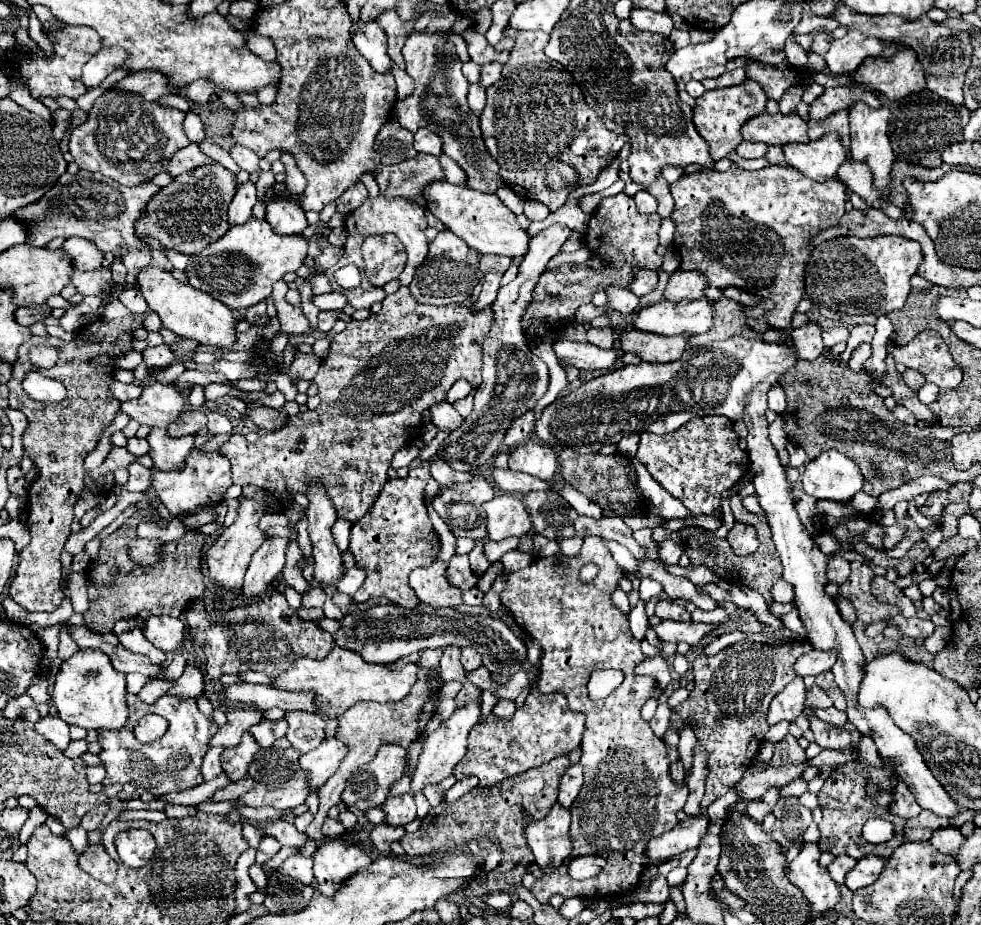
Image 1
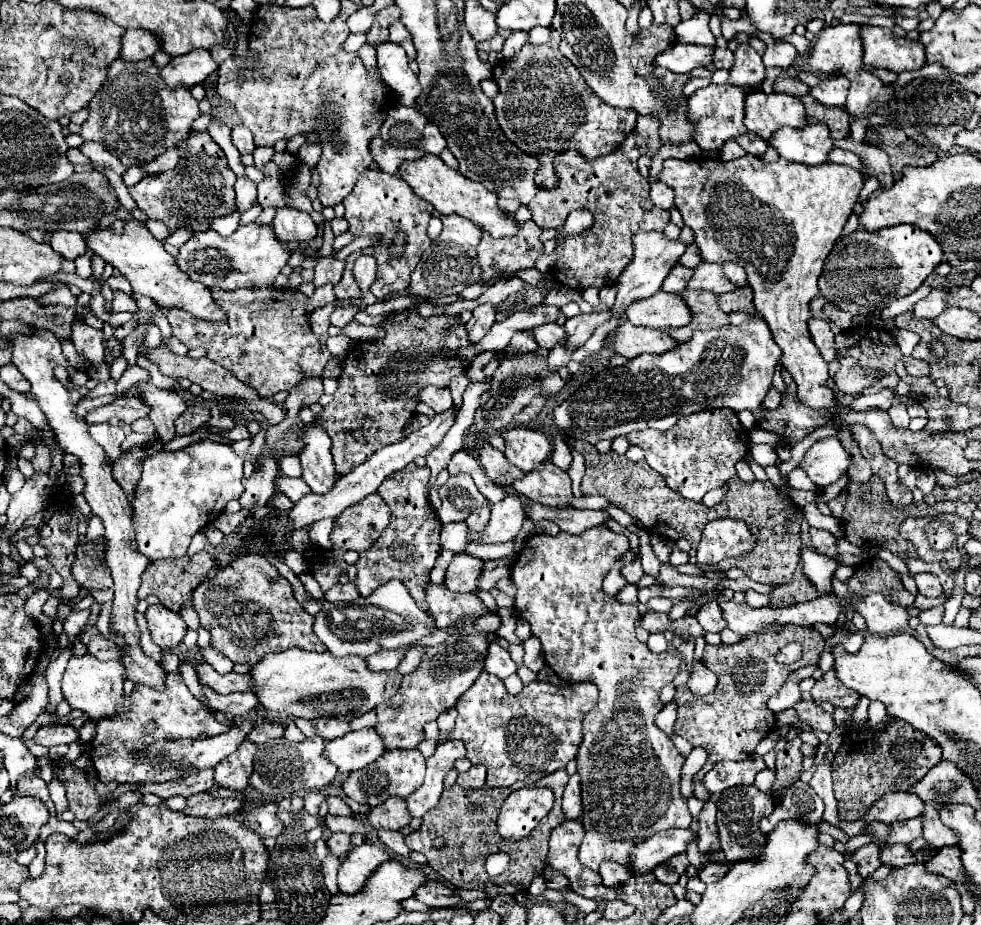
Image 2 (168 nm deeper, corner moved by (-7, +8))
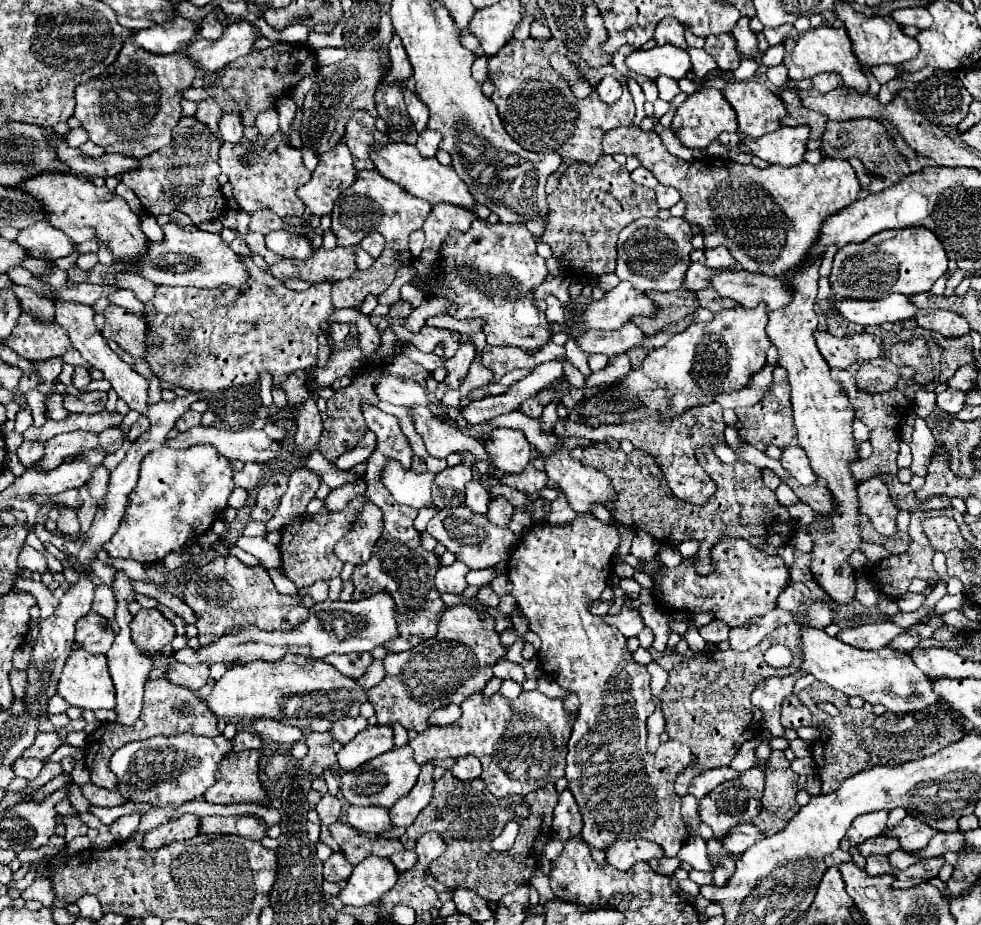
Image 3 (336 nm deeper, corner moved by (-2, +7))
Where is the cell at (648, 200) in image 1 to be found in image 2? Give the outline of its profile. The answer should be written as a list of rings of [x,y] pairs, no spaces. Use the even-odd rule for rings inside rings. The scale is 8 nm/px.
[[[654,182],[652,186],[650,186],[650,200],[658,206],[658,208],[664,208],[664,210],[670,210],[674,204],[672,204],[672,200],[674,200],[674,192],[672,192],[672,188],[668,188],[666,184],[662,184],[662,182]]]

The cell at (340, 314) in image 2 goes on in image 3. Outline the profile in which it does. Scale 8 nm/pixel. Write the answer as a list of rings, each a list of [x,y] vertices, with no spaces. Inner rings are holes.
[[[333,323],[331,325],[331,339],[333,341],[341,343],[341,341],[347,339],[347,335],[349,335],[349,325],[347,323]]]

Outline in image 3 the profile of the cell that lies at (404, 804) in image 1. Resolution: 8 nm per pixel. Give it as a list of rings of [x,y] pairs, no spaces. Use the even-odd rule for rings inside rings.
[[[351,805],[345,813],[347,823],[363,833],[383,833],[391,829],[391,821],[389,821],[389,811],[381,809],[381,807],[355,807]]]

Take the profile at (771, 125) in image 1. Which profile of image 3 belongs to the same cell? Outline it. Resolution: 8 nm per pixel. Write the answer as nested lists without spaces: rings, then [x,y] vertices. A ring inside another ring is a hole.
[[[757,79],[735,81],[721,89],[727,103],[737,113],[739,131],[749,137],[761,137],[779,127],[779,119],[785,117],[783,101]]]

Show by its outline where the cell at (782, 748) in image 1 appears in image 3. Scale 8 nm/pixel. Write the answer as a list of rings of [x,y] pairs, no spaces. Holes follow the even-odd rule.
[[[773,751],[767,759],[765,791],[761,797],[761,813],[751,821],[763,837],[771,837],[785,829],[785,825],[799,811],[795,795],[799,791],[799,775],[791,771],[791,763],[785,759],[783,751]]]

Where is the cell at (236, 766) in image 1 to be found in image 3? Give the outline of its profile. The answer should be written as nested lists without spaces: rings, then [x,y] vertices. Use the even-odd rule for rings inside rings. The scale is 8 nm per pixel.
[[[241,751],[223,757],[217,769],[217,781],[207,789],[203,799],[217,805],[269,803],[271,799],[259,781],[259,757],[261,751]]]

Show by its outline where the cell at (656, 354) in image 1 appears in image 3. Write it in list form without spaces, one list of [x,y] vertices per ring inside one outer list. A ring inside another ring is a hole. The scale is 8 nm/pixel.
[[[625,323],[621,329],[617,331],[595,331],[589,329],[585,333],[581,333],[575,343],[581,351],[593,355],[593,353],[603,353],[607,357],[613,357],[617,353],[625,353],[629,347],[633,345],[641,345],[645,339],[643,331],[633,325],[633,323]]]

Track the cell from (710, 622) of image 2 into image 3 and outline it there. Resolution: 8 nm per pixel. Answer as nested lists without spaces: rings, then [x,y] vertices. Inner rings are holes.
[[[711,621],[709,625],[701,627],[701,637],[707,641],[707,643],[721,643],[721,641],[727,641],[729,639],[729,627],[723,623],[723,621]]]

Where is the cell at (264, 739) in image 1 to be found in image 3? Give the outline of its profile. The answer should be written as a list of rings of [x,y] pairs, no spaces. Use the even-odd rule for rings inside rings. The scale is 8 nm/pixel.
[[[239,731],[235,737],[233,737],[233,747],[231,751],[237,753],[237,751],[245,751],[245,749],[261,749],[261,737],[255,735],[255,733],[247,733],[247,731]]]

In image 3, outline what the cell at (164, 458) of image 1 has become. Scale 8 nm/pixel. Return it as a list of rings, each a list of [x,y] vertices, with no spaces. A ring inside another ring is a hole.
[[[55,301],[55,321],[69,331],[69,337],[71,337],[75,349],[83,355],[83,359],[87,359],[95,369],[103,371],[105,379],[111,383],[111,387],[115,389],[119,399],[123,399],[129,405],[129,409],[135,409],[141,415],[147,415],[147,381],[117,357],[117,353],[103,339],[101,331],[95,327],[93,317],[95,317],[95,311],[91,305],[71,303],[71,301]]]

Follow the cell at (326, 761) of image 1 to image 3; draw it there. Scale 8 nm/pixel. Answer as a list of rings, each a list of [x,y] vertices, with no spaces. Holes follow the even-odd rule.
[[[369,725],[365,731],[357,733],[353,741],[343,745],[337,753],[337,761],[343,771],[353,771],[365,761],[379,757],[393,747],[393,729],[389,725]]]

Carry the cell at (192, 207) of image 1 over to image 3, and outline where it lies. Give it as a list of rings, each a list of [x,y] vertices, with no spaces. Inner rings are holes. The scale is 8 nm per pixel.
[[[181,117],[173,127],[173,141],[145,157],[137,169],[123,173],[123,183],[133,189],[149,215],[157,217],[179,211],[189,215],[197,225],[219,219],[221,213],[227,211],[227,201],[217,185],[217,175],[221,173],[217,165],[219,145],[207,125],[195,117]]]

